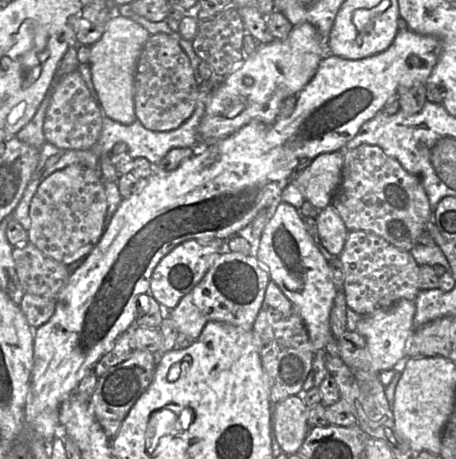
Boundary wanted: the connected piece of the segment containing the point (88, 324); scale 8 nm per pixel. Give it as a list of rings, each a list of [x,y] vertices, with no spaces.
[[[409,29],[400,30],[385,51],[358,60],[331,55],[322,59],[314,77],[298,93],[293,113],[267,125],[251,121],[235,133],[205,145],[170,173],[154,173],[142,183],[137,193],[123,199],[109,227],[82,265],[70,274],[57,297],[56,309],[50,320],[34,330],[34,366],[30,391],[25,406],[25,422],[46,442],[65,437],[59,432],[61,403],[75,390],[115,341],[135,326],[138,297],[151,294],[151,278],[160,261],[175,247],[189,240],[223,240],[238,235],[260,212],[276,210],[281,194],[299,173],[320,154],[342,151],[360,127],[385,106],[400,86],[425,84],[437,63],[440,45],[433,36],[421,35]]]

